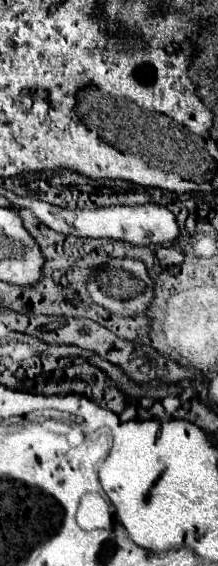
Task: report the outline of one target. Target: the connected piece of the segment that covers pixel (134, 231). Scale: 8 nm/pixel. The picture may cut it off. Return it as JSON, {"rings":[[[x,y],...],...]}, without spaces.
{"rings":[[[30,200],[28,208],[52,230],[62,234],[72,234],[80,238],[108,238],[120,240],[134,246],[150,246],[150,244],[168,244],[180,236],[180,228],[176,224],[174,214],[158,204],[144,204],[144,206],[108,206],[108,208],[94,208],[94,210],[64,210],[48,202]]]}

